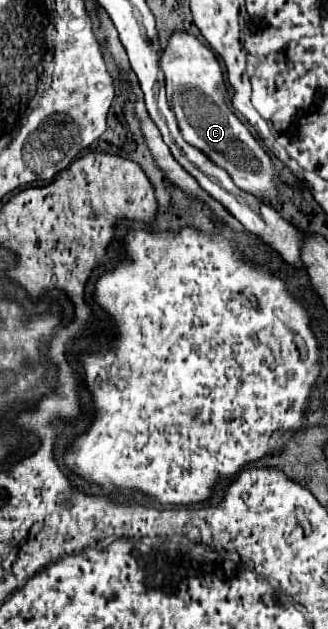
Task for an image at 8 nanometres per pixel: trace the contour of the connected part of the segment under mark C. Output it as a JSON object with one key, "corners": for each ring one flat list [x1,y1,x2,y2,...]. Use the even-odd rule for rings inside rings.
{"corners":[[175,30,171,32,167,48,161,52,159,68,165,76,167,102,175,112,185,142,199,148,211,162,223,168,241,190,261,200,277,198,279,192,273,184,273,178,277,176,275,166,269,154,247,130,247,126,229,108,223,72,215,54,207,46,203,46,193,34,185,30],[241,146,243,152,237,152,241,150]]}

